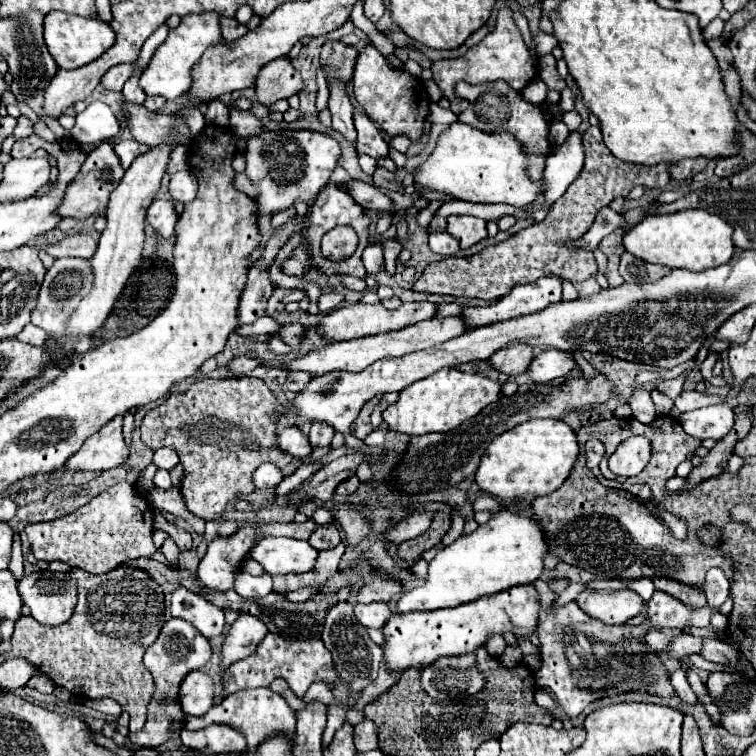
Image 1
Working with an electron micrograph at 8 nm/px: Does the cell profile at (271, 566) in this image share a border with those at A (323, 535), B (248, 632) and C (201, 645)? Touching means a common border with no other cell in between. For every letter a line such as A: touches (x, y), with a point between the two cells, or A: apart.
A: touches (313, 546)
B: apart
C: apart

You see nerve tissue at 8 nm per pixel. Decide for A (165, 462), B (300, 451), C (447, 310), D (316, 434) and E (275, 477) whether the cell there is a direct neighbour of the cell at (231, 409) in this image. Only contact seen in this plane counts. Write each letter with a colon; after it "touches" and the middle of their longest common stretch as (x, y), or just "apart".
A: touches (173, 449)
B: touches (287, 452)
C: apart
D: apart
E: touches (261, 464)

